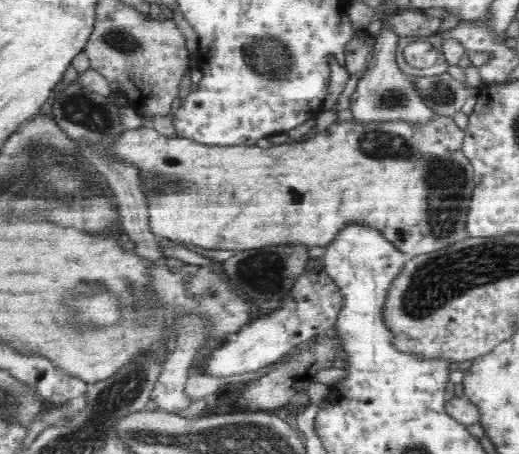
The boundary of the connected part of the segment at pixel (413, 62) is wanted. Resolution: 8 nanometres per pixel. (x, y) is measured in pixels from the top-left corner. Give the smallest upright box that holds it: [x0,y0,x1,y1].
[396,34,449,78]

